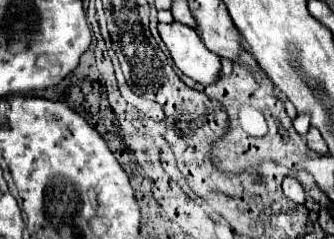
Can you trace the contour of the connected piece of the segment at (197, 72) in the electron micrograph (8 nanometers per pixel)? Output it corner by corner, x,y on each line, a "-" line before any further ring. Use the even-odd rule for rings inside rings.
179,22
159,24
159,34
171,52
175,66
185,76
203,86
209,86
219,78
219,56
207,50
207,46
193,28
183,26

